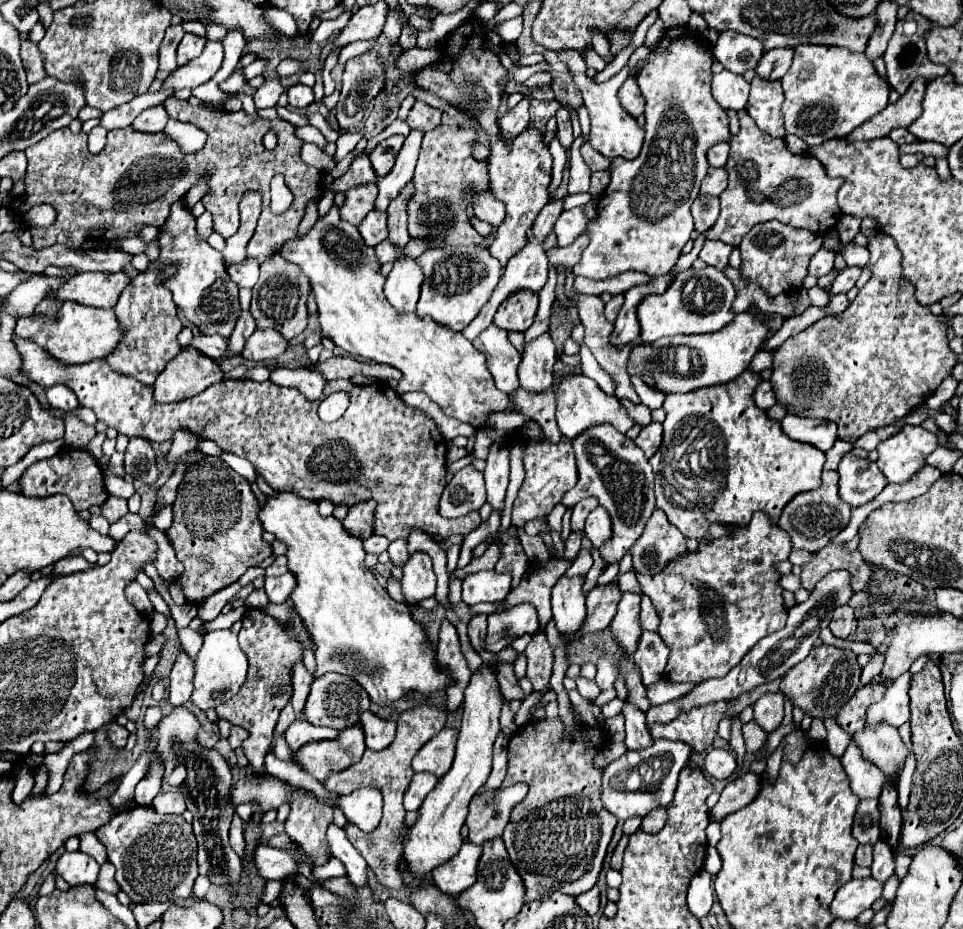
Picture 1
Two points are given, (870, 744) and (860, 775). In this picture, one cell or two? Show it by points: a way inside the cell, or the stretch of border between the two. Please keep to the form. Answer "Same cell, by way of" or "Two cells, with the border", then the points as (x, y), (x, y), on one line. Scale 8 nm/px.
Two cells, with the border (852, 739), (860, 746), (865, 758), (873, 761), (875, 766), (881, 769), (886, 781)

